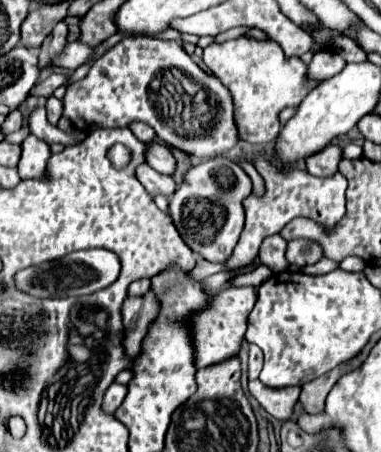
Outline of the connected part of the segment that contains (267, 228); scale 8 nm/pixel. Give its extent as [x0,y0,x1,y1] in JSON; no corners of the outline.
[227,155,347,269]

